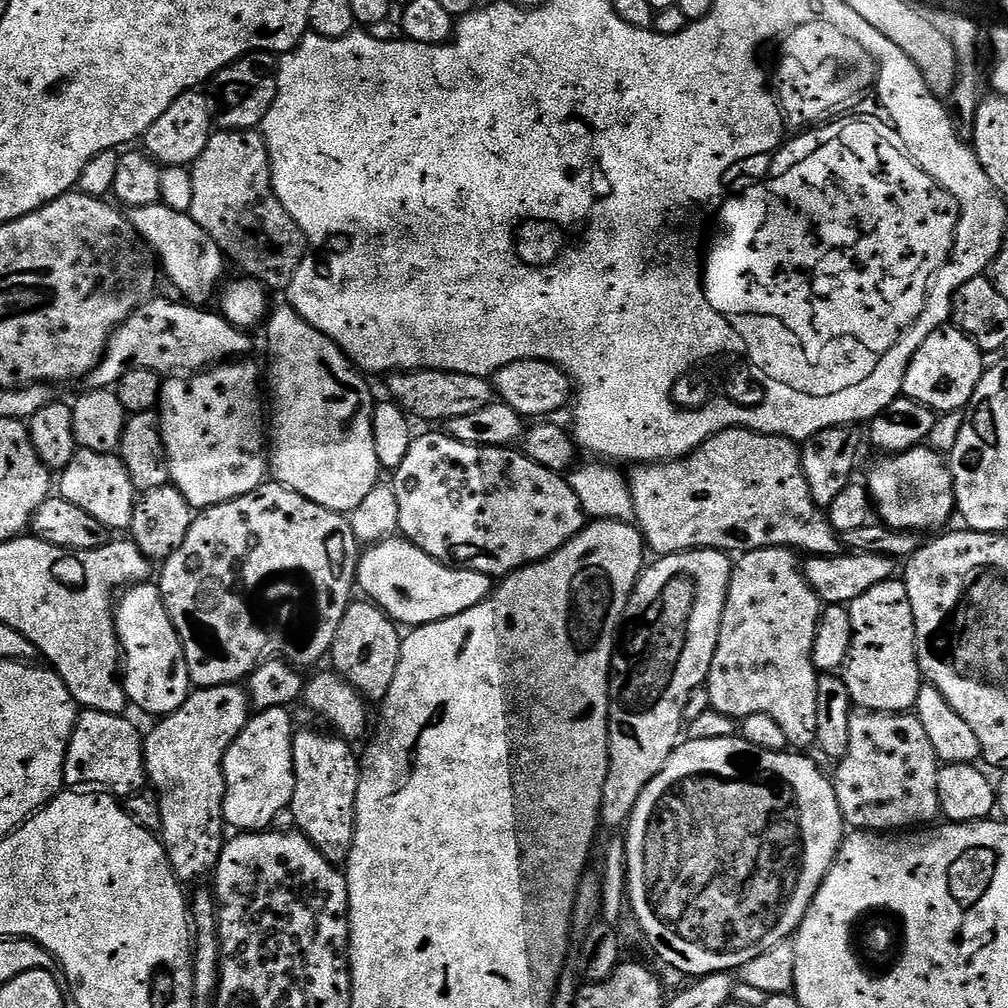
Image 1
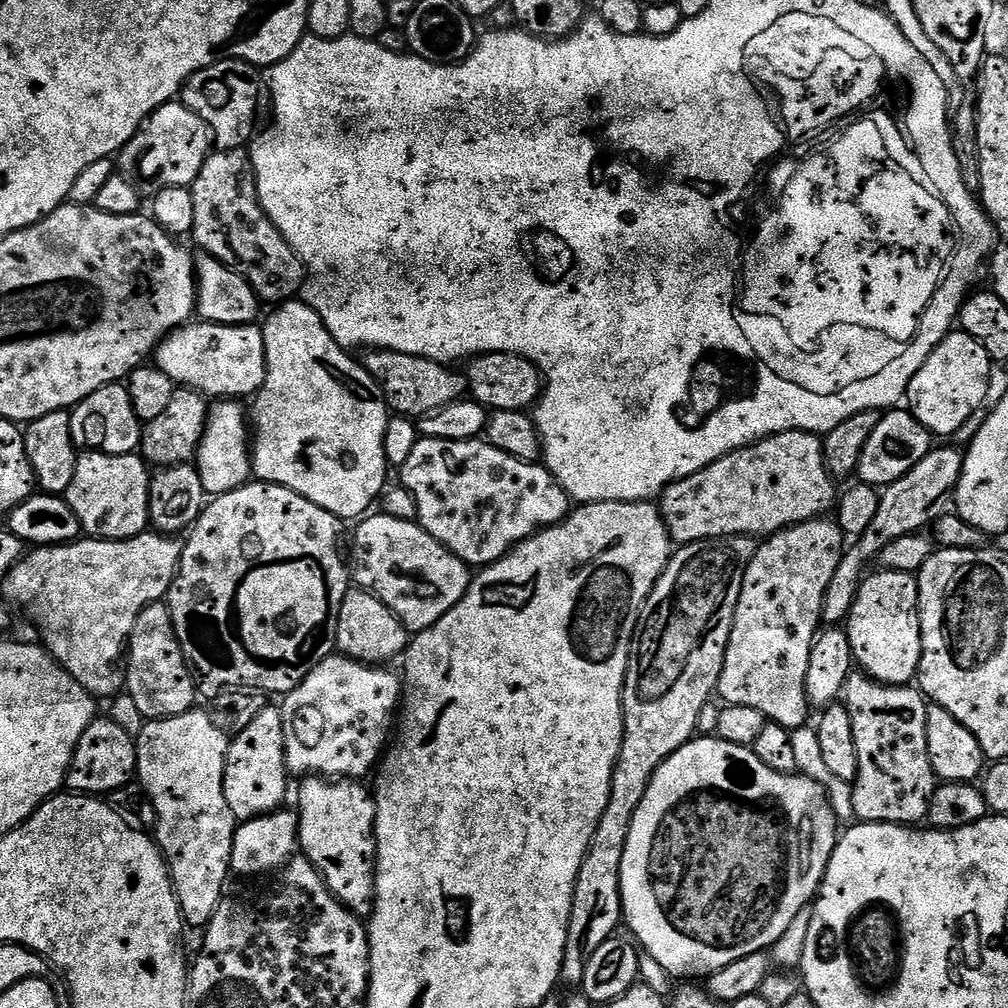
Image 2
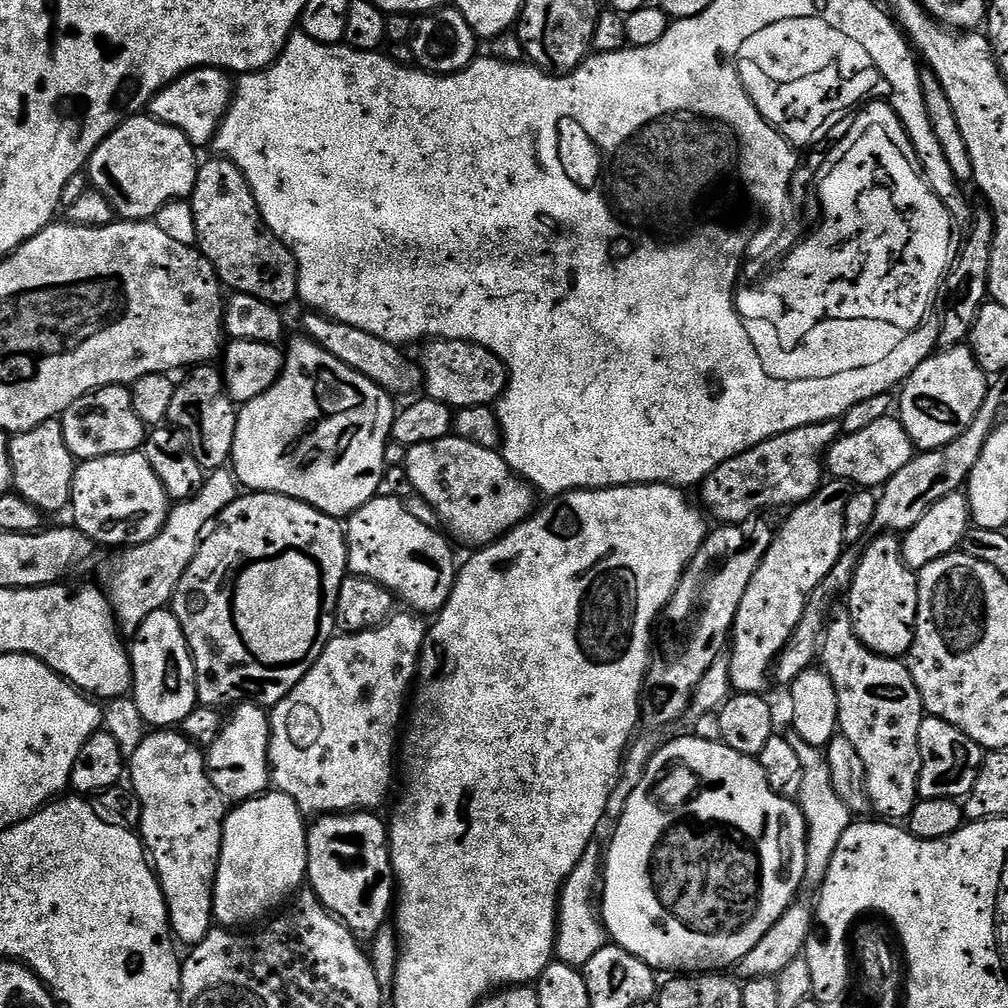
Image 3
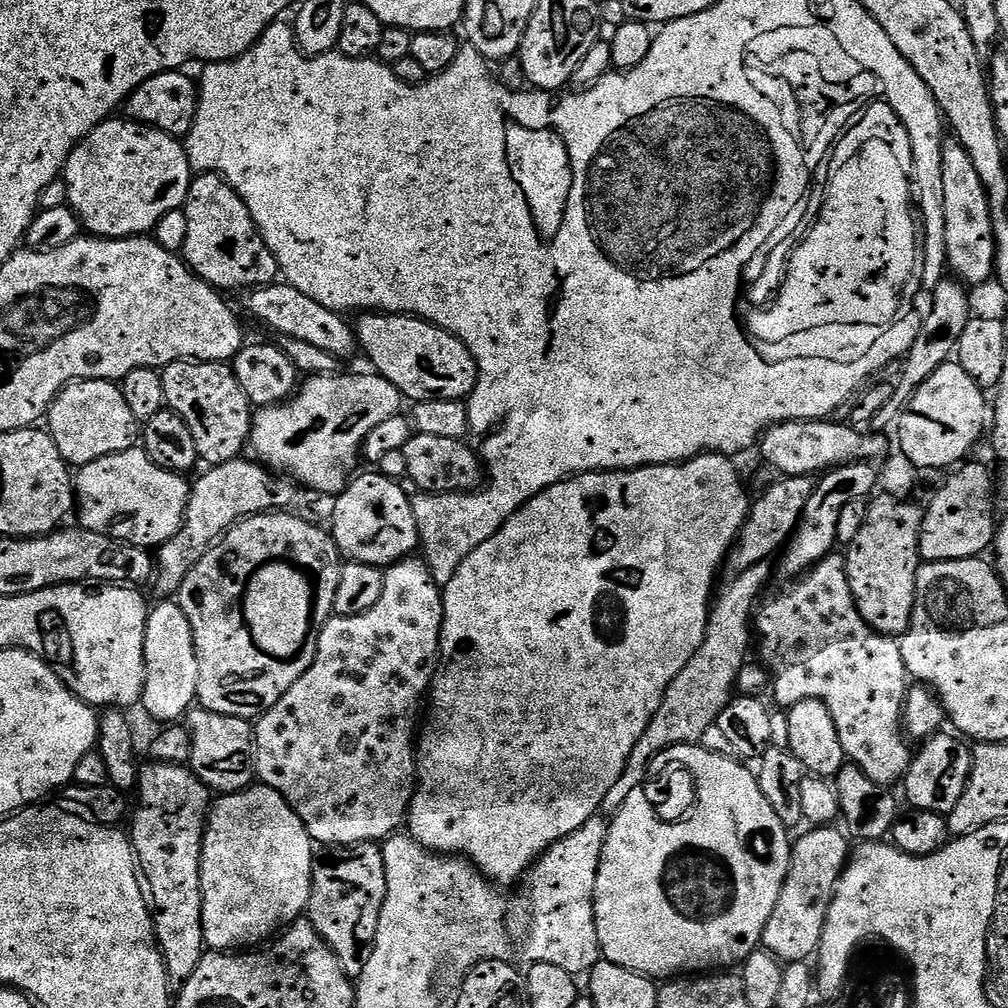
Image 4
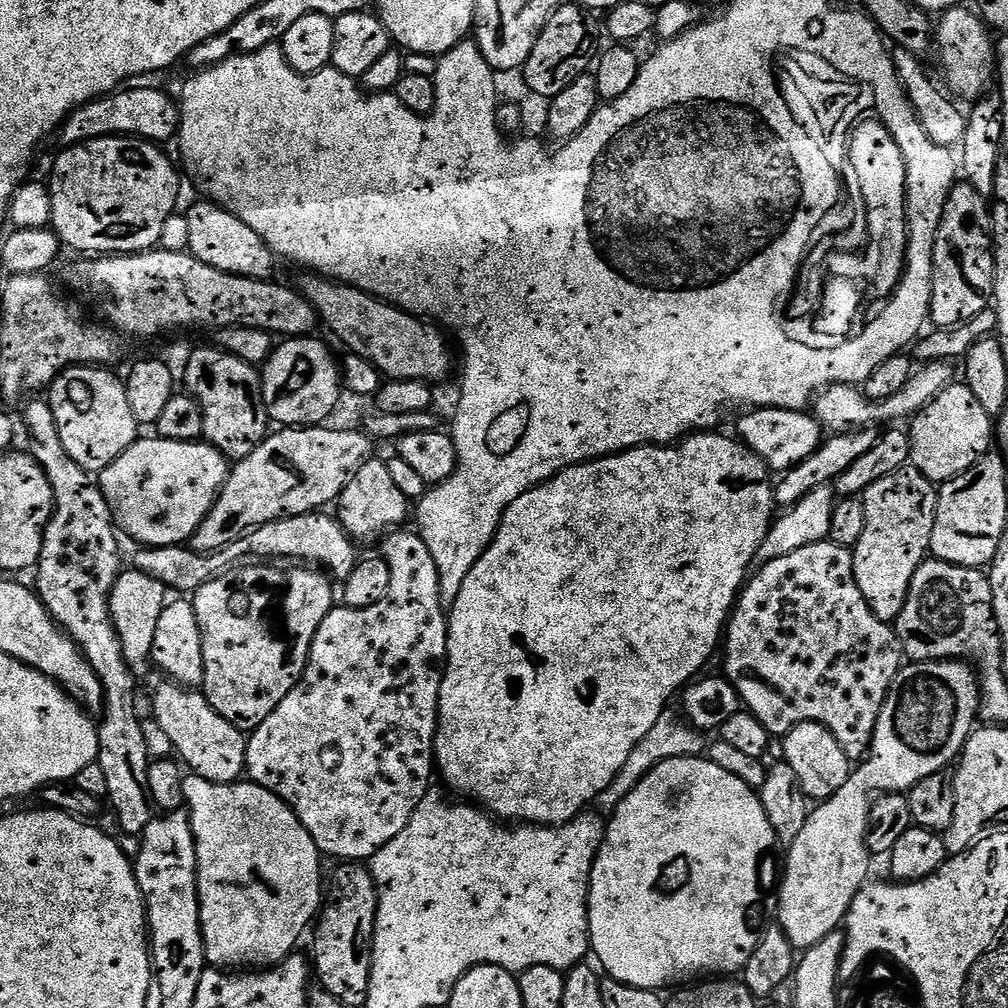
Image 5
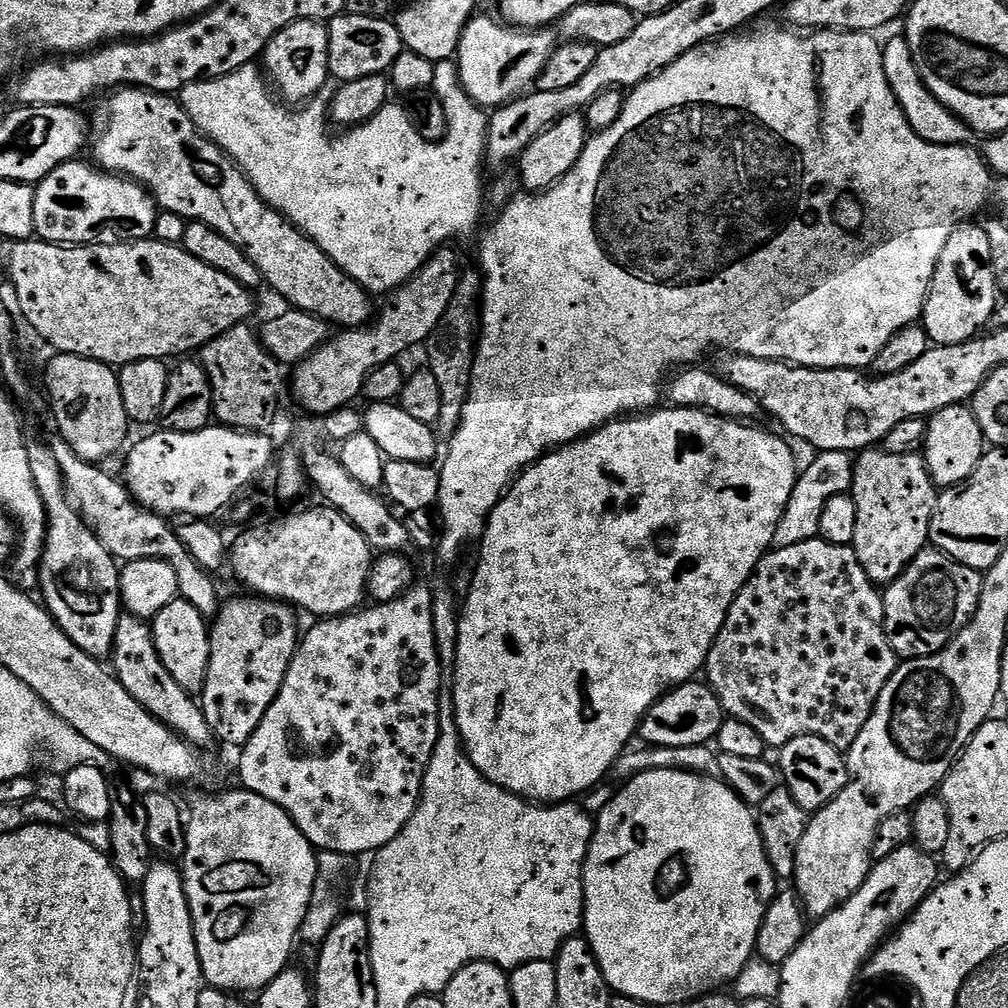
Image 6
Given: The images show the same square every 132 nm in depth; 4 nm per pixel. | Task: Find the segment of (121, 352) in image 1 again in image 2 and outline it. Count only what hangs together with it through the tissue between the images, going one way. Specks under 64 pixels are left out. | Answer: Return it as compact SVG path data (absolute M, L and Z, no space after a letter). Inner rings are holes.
M189 322L181 328L177 328L173 332L169 332L163 340L160 341L160 345L156 347L154 353L155 367L162 370L162 374L166 374L172 379L173 384L177 386L183 386L185 388L191 388L193 392L203 394L205 397L219 398L220 400L236 400L237 398L244 398L240 396L248 396L247 398L255 397L259 392L262 385L264 385L264 379L266 378L266 370L268 369L268 363L266 362L266 342L264 341L264 329L256 324L243 324L242 326L222 326L221 324L206 324L203 322Z

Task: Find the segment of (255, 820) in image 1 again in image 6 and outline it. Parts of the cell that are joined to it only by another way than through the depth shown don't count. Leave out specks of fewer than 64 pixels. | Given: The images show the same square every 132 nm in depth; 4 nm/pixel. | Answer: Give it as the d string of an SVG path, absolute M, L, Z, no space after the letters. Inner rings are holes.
M131 614L121 615L110 664L116 679L128 691L130 698L141 704L153 718L162 721L171 732L201 750L207 749L208 743L213 743L214 737L204 717L203 707L197 701L195 704L192 701L195 700L193 693L182 690L182 686L174 682L170 670L162 666L156 644L152 640L152 629L145 621Z

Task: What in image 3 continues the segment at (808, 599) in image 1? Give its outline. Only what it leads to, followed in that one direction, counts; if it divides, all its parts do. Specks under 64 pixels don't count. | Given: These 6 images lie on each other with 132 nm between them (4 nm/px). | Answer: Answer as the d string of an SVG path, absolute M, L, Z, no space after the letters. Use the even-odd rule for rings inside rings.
M829 479L821 483L820 489L809 500L795 505L792 512L784 520L784 525L776 528L776 536L770 542L770 550L762 558L758 570L754 570L754 578L750 578L750 586L746 586L746 594L742 594L742 602L738 606L736 621L730 633L730 651L727 653L730 682L737 693L767 693L770 688L770 673L776 655L790 642L798 622L802 622L802 614L806 610L806 602L812 591L817 588L834 570L838 558L846 551L844 542L844 511L846 502L850 502L854 488L846 480Z

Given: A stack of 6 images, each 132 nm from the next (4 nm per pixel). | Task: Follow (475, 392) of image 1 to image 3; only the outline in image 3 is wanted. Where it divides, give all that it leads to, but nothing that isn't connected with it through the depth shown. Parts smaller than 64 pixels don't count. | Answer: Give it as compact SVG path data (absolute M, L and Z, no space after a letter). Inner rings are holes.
M308 310L305 313L303 335L307 339L313 340L322 350L338 358L338 362L350 366L350 370L370 378L370 382L374 382L389 394L396 394L396 391L403 386L404 364L400 361L401 349L397 345L387 344L382 338L366 330L346 326L346 322L330 320L327 316L320 315L319 312Z

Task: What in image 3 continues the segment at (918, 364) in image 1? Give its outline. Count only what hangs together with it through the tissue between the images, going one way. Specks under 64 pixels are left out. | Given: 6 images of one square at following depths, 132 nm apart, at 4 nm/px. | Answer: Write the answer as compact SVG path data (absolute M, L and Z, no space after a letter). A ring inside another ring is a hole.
M948 346L940 351L927 356L918 370L903 381L900 400L898 396L900 425L913 445L925 452L946 446L946 442L954 442L954 438L974 422L990 383L989 377L978 366L971 347Z

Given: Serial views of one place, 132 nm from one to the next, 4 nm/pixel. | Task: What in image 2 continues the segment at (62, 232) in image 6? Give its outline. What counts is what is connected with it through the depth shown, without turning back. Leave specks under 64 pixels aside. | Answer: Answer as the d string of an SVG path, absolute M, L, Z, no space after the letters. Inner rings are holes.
M169 102L154 110L138 134L126 142L118 154L118 172L141 194L151 198L167 188L191 188L208 155L210 133L206 122L182 102Z

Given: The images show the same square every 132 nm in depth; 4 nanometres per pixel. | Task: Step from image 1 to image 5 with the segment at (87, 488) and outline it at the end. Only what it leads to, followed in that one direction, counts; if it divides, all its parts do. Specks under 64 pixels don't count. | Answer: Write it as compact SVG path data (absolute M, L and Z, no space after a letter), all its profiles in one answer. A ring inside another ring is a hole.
M137 439L99 473L98 483L123 535L150 548L183 545L191 541L224 489L230 461L207 442L155 439Z

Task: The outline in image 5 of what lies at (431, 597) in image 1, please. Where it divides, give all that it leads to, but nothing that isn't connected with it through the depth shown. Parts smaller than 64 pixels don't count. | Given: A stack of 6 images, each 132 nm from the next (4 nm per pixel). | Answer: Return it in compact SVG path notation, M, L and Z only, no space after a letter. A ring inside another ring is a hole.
M369 458L353 476L348 479L348 485L340 493L338 519L353 541L381 539L382 534L387 534L399 529L404 519L409 519L410 502L398 490L398 485L390 479L390 470L382 459Z

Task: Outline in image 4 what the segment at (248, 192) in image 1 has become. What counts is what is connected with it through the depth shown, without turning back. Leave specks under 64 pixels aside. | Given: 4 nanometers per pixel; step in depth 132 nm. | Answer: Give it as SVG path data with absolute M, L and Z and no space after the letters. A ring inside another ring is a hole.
M216 172L193 179L182 209L186 214L186 246L182 259L201 280L217 290L255 290L278 280L276 259L260 237L258 226L242 198Z

